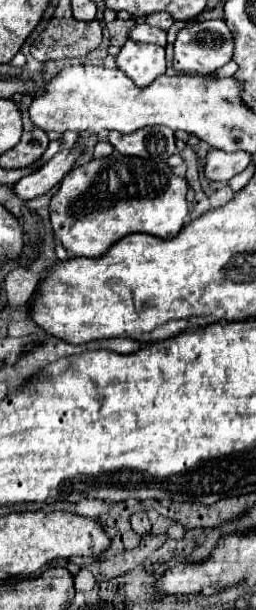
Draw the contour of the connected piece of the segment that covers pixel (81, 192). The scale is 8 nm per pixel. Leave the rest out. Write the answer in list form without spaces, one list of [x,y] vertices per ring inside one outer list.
[[[114,152],[108,158],[90,160],[64,176],[58,194],[50,202],[50,226],[72,256],[98,258],[132,232],[174,238],[190,214],[186,194],[188,182],[176,176],[166,162]]]

